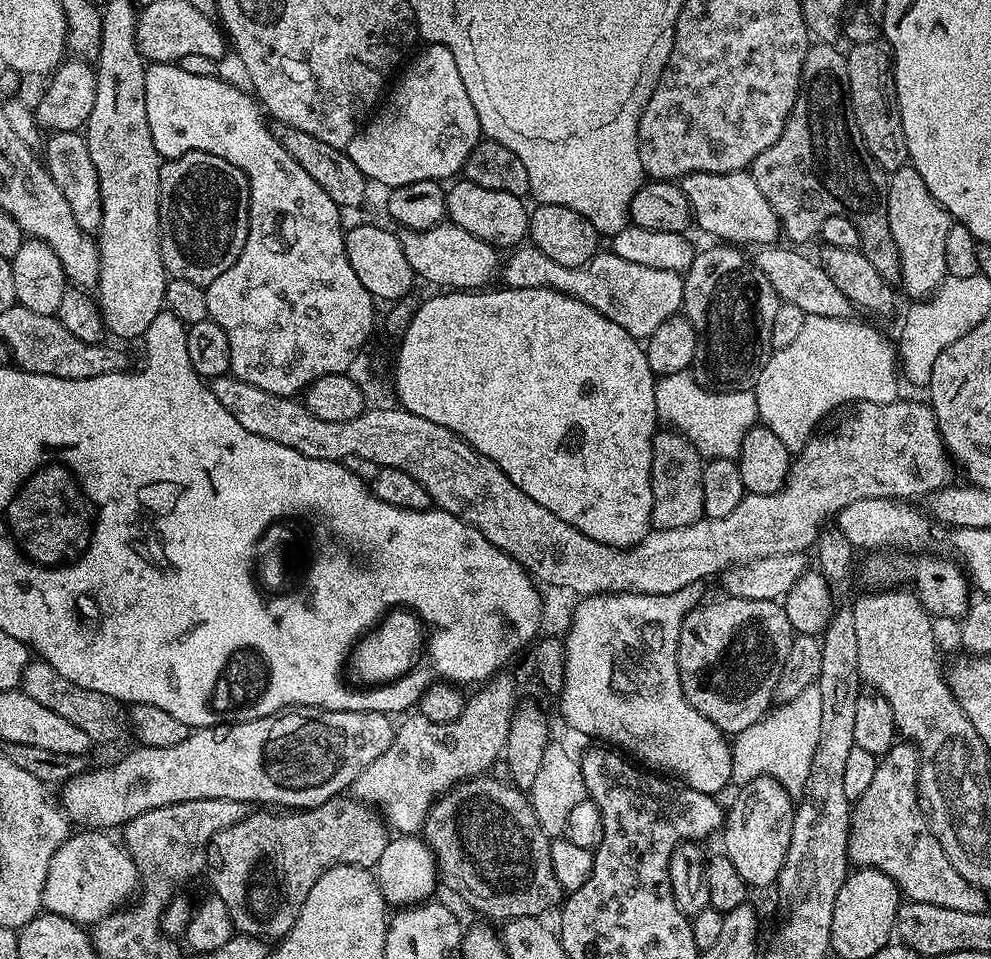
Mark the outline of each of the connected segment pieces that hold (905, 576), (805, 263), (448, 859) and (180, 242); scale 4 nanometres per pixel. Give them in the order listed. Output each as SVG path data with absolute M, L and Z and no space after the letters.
M872 554L864 564L864 576L872 586L900 586L903 580L909 580L924 608L933 617L956 616L963 617L970 607L968 588L970 580L965 569L955 559L939 560L928 554Z
M760 246L755 249L754 263L762 274L774 286L777 296L781 301L790 306L798 306L805 316L825 316L826 318L849 319L850 305L846 294L834 286L834 278L826 274L826 270L815 259L803 256L792 248L780 248L781 246Z
M483 775L457 784L428 811L422 839L436 859L439 883L443 887L445 884L454 895L461 896L474 911L481 912L484 915L481 917L489 921L507 922L523 916L540 918L547 908L555 909L561 903L562 889L558 878L554 878L554 866L550 866L552 840L542 830L531 799L511 783Z
M187 152L160 166L160 249L164 271L173 280L186 278L207 286L218 278L242 254L248 233L248 179L238 166L218 158L213 152Z

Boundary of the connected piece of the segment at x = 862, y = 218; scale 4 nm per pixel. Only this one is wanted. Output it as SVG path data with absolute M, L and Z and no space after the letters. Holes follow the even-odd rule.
M819 42L809 47L802 62L800 89L786 126L778 142L754 158L750 171L754 182L758 182L758 190L766 194L766 202L774 206L785 237L808 240L817 235L815 223L800 228L804 216L819 222L826 216L842 214L858 226L859 251L874 262L874 270L884 280L896 282L900 278L900 255L888 225L889 177L866 150L866 142L862 142L862 130L858 130L848 97L848 57L840 50L837 45ZM804 199L812 203L805 212L800 205Z

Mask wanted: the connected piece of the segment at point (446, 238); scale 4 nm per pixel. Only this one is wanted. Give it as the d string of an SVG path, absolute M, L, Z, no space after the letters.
M441 222L427 228L425 232L399 233L402 242L402 254L406 254L406 262L410 262L413 273L420 276L428 284L437 284L440 290L484 290L492 279L497 279L498 269L502 264L502 256L492 245L482 242L482 238L474 238L474 234L466 234L458 225Z

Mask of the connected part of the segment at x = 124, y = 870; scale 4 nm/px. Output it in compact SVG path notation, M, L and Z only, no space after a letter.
M82 830L80 834L69 835L66 842L55 851L47 871L46 886L43 888L43 909L58 914L60 917L70 918L75 924L81 926L94 926L98 921L124 903L137 888L139 889L142 876L136 862L118 842L117 844L100 830Z

